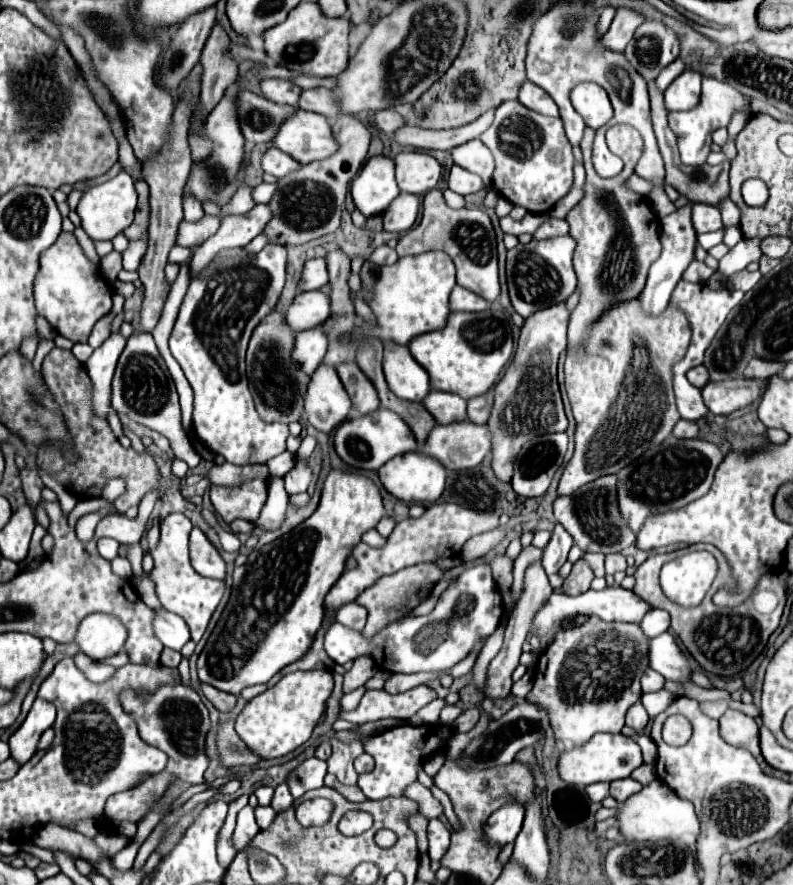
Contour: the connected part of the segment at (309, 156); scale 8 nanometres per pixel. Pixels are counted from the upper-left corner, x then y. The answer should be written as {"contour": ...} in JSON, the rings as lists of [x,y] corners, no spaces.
{"contour":[[[298,110],[294,116],[282,122],[272,146],[280,148],[288,156],[294,156],[300,164],[322,160],[338,150],[330,124],[322,114]]]}

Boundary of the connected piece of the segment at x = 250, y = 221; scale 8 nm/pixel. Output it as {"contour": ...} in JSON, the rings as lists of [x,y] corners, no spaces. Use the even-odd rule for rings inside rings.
{"contour":[[[262,182],[260,186],[256,186],[254,192],[252,192],[252,200],[254,200],[258,206],[254,206],[254,208],[252,208],[250,212],[246,212],[246,214],[224,214],[220,207],[212,202],[203,204],[203,209],[206,214],[214,214],[214,216],[220,218],[220,230],[218,230],[214,236],[210,236],[204,244],[200,244],[198,250],[194,252],[194,258],[192,258],[192,262],[190,262],[190,274],[192,274],[192,278],[198,276],[198,274],[214,260],[214,256],[216,256],[220,250],[242,248],[242,246],[246,246],[252,238],[256,238],[256,236],[262,232],[262,228],[264,228],[266,222],[270,220],[270,208],[266,206],[266,200],[272,198],[274,190],[276,190],[274,184],[264,184],[264,182]]]}

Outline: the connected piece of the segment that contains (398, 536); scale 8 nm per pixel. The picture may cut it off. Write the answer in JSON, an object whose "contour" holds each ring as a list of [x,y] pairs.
{"contour":[[[430,504],[426,508],[426,512],[420,516],[420,518],[406,518],[402,520],[394,532],[388,536],[388,542],[384,548],[370,548],[366,544],[356,544],[354,550],[352,550],[352,556],[356,558],[358,566],[354,570],[346,570],[338,582],[330,588],[330,592],[326,594],[326,600],[324,600],[324,622],[320,626],[320,630],[316,632],[316,638],[310,646],[310,650],[296,662],[292,662],[290,666],[286,666],[284,670],[277,673],[267,684],[260,684],[260,686],[250,686],[246,688],[246,692],[242,692],[242,696],[246,700],[262,694],[264,690],[271,688],[280,680],[284,674],[288,672],[296,672],[296,670],[314,670],[314,668],[332,668],[334,666],[334,660],[326,656],[324,648],[322,648],[322,640],[324,640],[324,634],[326,630],[330,628],[330,624],[334,622],[334,614],[336,610],[346,604],[346,602],[352,602],[356,600],[358,594],[362,594],[362,590],[366,590],[368,586],[372,586],[378,578],[382,578],[384,574],[394,574],[402,568],[408,568],[408,566],[414,566],[414,564],[420,564],[420,562],[432,562],[436,558],[454,558],[460,554],[460,548],[464,546],[464,542],[476,534],[482,534],[482,532],[488,532],[488,530],[494,530],[498,528],[498,516],[496,514],[476,514],[468,508],[462,508],[458,504]]]}

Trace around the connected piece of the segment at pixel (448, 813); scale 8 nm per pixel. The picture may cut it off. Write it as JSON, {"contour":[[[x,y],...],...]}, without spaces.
{"contour":[[[434,784],[430,786],[430,792],[432,792],[432,794],[434,794],[434,796],[436,796],[438,800],[440,800],[440,802],[442,802],[443,813],[447,817],[450,824],[452,824],[452,828],[454,828],[454,830],[459,830],[460,821],[458,820],[458,817],[456,816],[454,812],[450,798],[448,798],[448,796],[446,796],[446,794],[444,794],[444,792],[440,790],[440,788],[436,788]]]}

